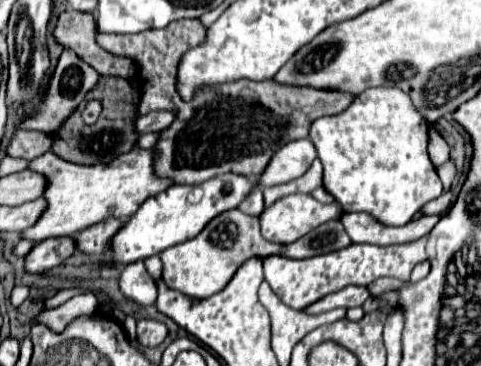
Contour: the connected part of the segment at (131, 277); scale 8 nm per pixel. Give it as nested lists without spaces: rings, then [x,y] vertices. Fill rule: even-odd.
[[[143,260],[126,265],[118,277],[118,285],[122,295],[136,305],[148,307],[156,303],[157,285],[146,270]]]

